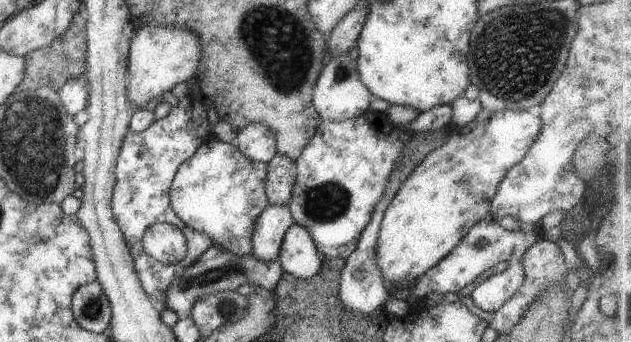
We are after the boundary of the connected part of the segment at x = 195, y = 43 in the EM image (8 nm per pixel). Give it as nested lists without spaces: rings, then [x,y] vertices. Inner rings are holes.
[[[145,25],[135,31],[128,53],[129,81],[126,87],[135,109],[144,109],[151,99],[161,99],[161,95],[173,89],[177,83],[191,79],[197,73],[201,54],[199,36],[183,26]]]

